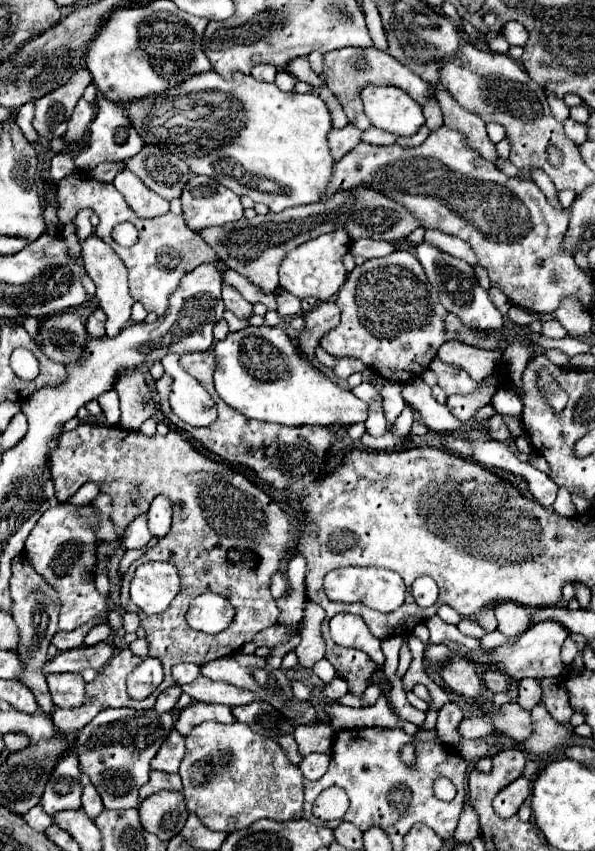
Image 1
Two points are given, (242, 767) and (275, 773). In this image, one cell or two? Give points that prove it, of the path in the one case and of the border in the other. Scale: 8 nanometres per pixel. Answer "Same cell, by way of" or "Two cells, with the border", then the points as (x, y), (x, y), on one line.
Same cell, by way of (252, 767)

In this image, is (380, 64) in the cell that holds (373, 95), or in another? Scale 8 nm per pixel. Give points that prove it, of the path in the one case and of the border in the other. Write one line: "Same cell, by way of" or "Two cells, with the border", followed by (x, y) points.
Two cells, with the border (372, 125), (369, 117), (365, 114), (365, 107), (361, 98), (361, 92), (365, 86), (396, 86), (405, 90), (413, 98)

